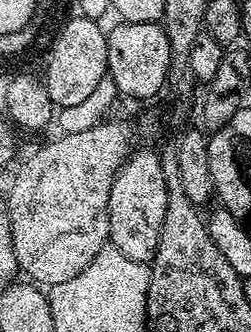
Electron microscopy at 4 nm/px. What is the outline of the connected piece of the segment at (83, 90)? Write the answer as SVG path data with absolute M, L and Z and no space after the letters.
M84 17L81 21L67 27L45 60L45 80L49 99L59 109L77 107L97 88L97 83L108 76L107 71L107 33L98 20Z

